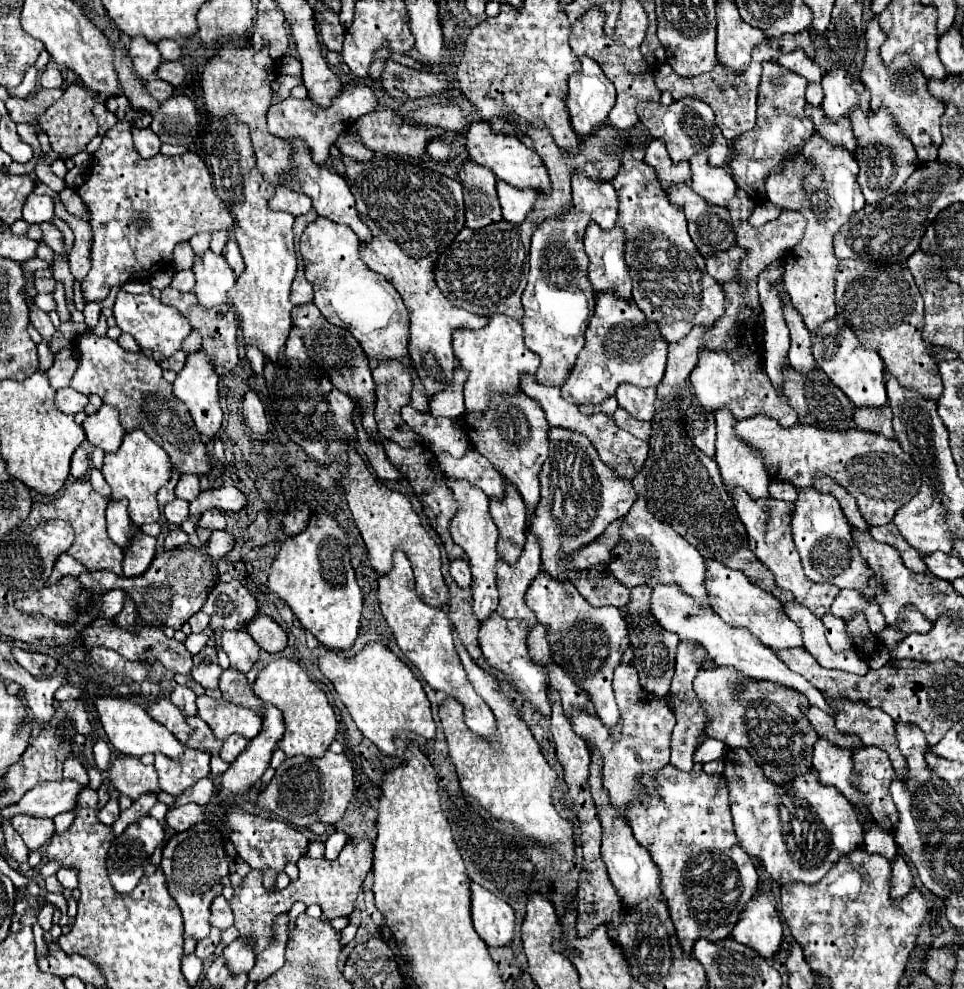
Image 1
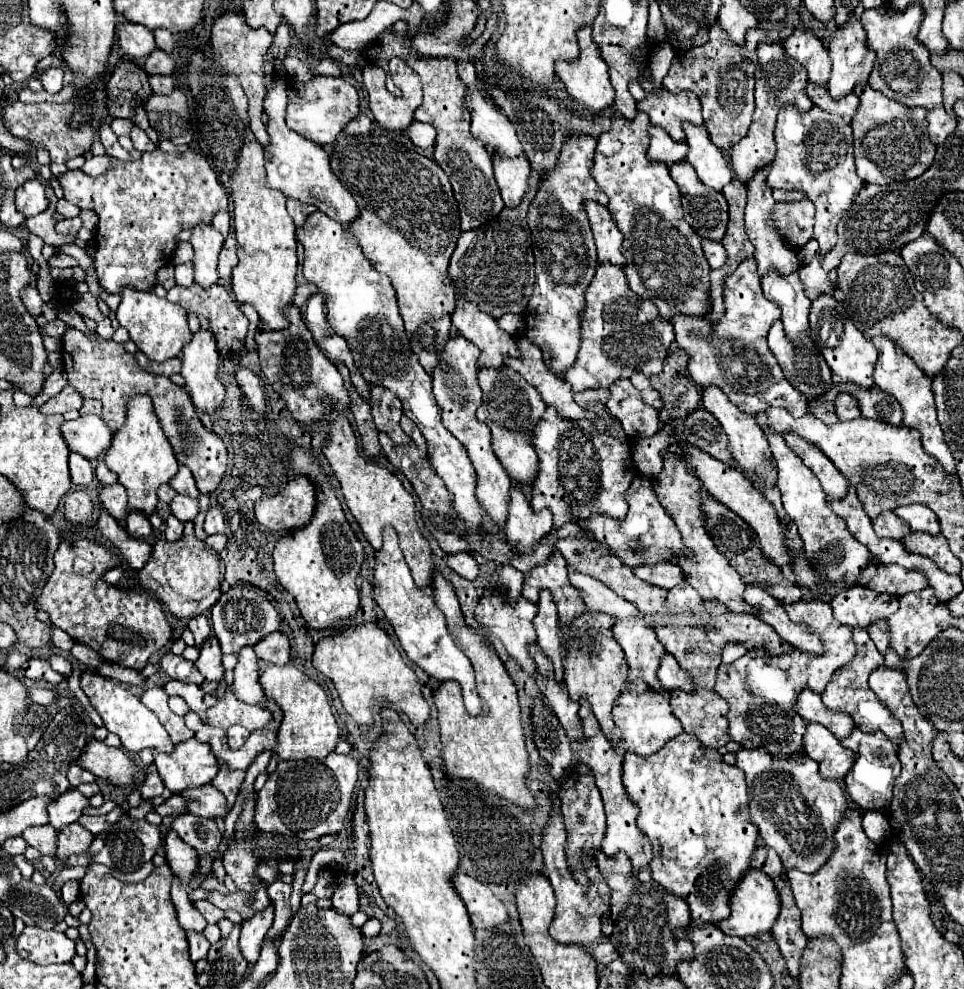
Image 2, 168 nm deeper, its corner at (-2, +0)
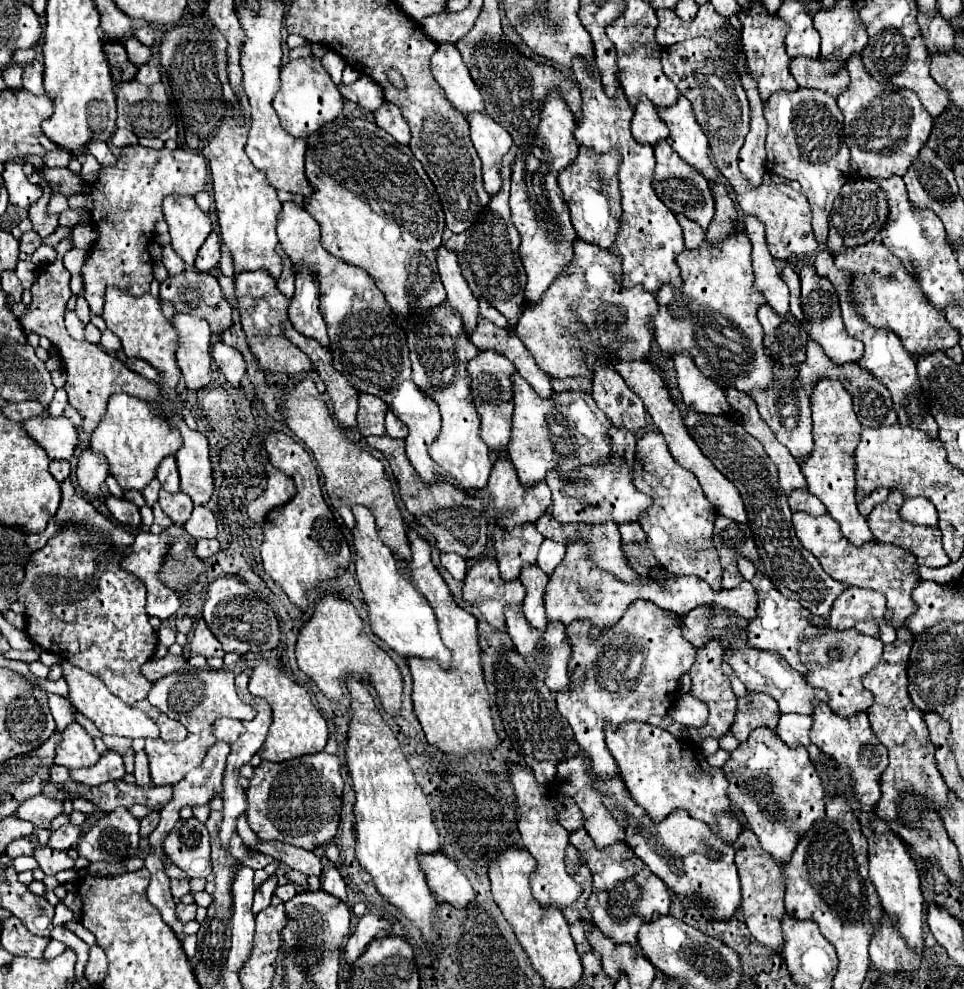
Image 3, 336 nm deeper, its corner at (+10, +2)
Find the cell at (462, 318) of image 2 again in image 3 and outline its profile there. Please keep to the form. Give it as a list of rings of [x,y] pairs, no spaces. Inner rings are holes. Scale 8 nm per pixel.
[[[445,246],[437,250],[437,268],[439,268],[441,282],[447,290],[447,304],[455,314],[459,314],[465,332],[471,334],[477,328],[479,302],[475,300],[475,296],[469,292],[469,286],[465,284],[465,278],[457,264],[457,256],[453,256],[453,252],[449,252]]]

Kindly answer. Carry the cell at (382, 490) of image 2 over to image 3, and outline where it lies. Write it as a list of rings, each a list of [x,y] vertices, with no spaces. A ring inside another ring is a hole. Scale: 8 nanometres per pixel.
[[[305,378],[297,384],[291,382],[287,388],[289,388],[289,392],[287,392],[287,398],[283,402],[287,426],[313,452],[313,456],[315,456],[315,460],[323,472],[329,500],[335,506],[335,510],[339,512],[339,516],[343,518],[343,522],[347,524],[347,528],[349,530],[355,528],[355,518],[353,518],[353,510],[351,510],[353,506],[361,504],[361,506],[369,508],[377,520],[379,538],[389,546],[389,550],[399,560],[409,562],[411,560],[411,548],[409,548],[409,540],[407,540],[407,526],[405,526],[401,512],[395,504],[391,482],[385,476],[383,464],[375,456],[371,456],[369,452],[355,446],[345,436],[345,430],[337,422],[333,422],[333,416],[331,416],[325,400],[321,398],[321,392],[315,388],[315,382],[311,378]]]

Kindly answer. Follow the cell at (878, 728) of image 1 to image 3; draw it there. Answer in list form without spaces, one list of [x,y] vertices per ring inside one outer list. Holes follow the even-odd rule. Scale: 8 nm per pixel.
[[[849,628],[845,632],[825,632],[813,642],[801,644],[801,654],[805,664],[809,664],[811,676],[805,678],[813,688],[821,688],[829,694],[829,708],[837,712],[841,718],[851,718],[859,712],[867,712],[873,704],[873,694],[863,688],[861,676],[867,674],[879,660],[883,652],[883,642],[879,638],[871,638],[865,634],[859,634],[855,628]],[[835,648],[839,652],[839,658],[831,658],[829,650]]]

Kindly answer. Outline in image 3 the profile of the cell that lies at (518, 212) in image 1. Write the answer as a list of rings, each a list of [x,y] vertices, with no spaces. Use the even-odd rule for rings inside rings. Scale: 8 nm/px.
[[[465,116],[471,126],[471,140],[473,146],[483,162],[483,182],[485,190],[495,196],[501,190],[501,160],[503,154],[509,152],[511,148],[511,136],[501,128],[491,116]]]

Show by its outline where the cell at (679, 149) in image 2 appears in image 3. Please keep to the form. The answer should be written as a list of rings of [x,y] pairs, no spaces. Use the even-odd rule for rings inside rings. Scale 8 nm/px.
[[[641,100],[641,104],[637,104],[635,116],[631,120],[631,132],[637,142],[651,146],[669,138],[667,124],[659,118],[657,110],[653,108],[653,104],[649,104],[649,100]]]

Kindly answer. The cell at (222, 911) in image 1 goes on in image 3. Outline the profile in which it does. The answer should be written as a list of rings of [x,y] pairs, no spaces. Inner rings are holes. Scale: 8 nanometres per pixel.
[[[177,904],[177,918],[181,922],[189,922],[189,920],[195,920],[195,914],[197,914],[197,904]]]

